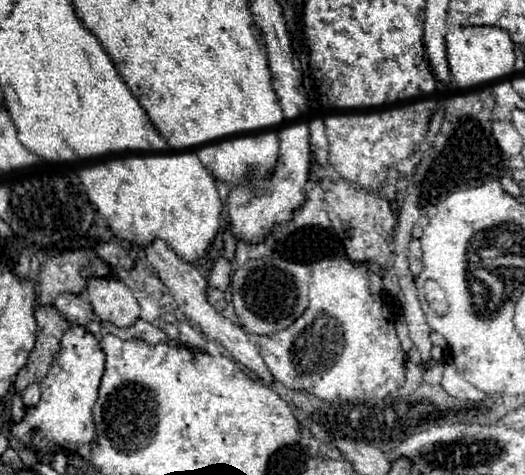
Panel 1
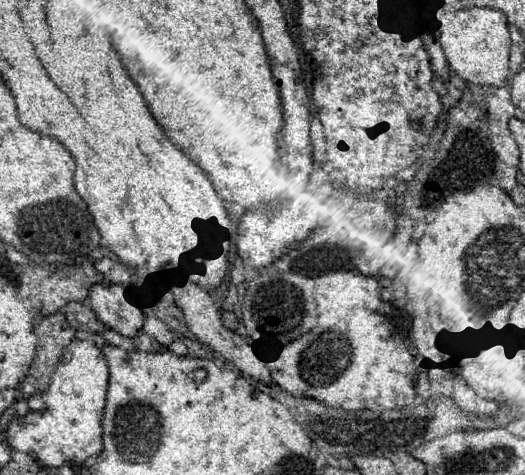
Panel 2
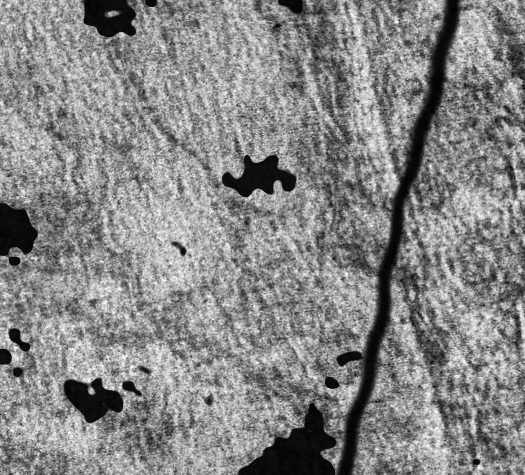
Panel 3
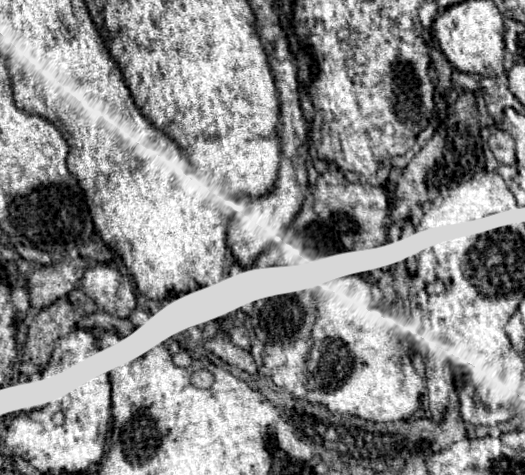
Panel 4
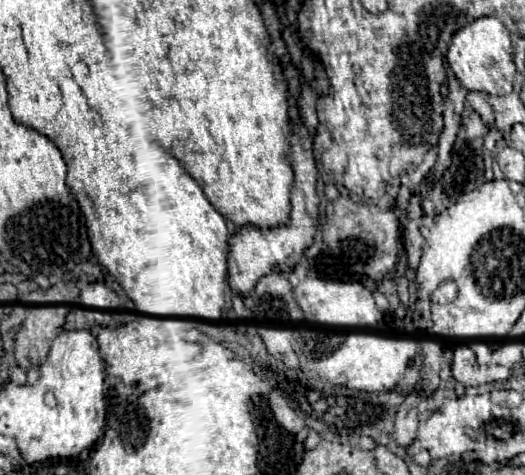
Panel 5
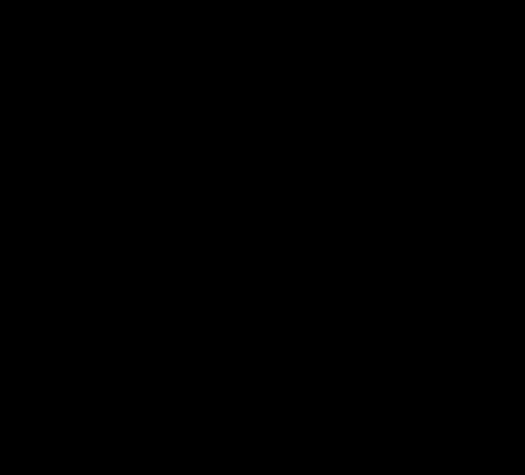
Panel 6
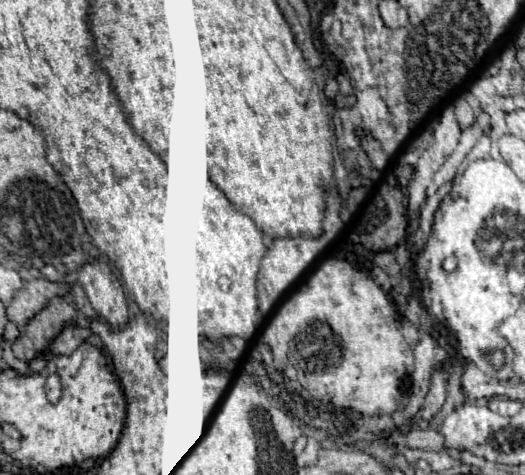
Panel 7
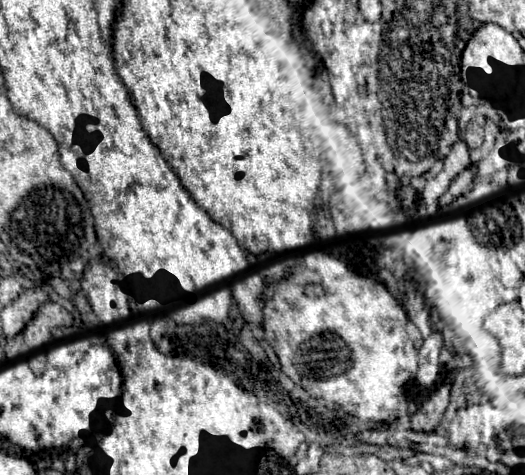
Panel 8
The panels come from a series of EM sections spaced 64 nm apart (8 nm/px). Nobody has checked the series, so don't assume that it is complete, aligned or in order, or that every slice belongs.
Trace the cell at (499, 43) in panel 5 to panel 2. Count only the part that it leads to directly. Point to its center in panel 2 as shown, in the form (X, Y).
(476, 40)

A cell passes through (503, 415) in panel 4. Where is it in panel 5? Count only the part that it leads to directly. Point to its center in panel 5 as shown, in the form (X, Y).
(464, 367)

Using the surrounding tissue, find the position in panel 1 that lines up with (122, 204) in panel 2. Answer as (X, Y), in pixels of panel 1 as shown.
(114, 179)

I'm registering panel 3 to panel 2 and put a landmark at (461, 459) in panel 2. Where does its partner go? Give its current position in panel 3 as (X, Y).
(443, 451)

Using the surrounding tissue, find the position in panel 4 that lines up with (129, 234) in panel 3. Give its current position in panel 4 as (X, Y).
(122, 224)

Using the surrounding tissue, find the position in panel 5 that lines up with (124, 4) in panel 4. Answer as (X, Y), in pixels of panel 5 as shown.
(130, 18)

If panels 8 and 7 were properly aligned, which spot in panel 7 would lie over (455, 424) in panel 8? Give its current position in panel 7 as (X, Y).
(452, 422)

